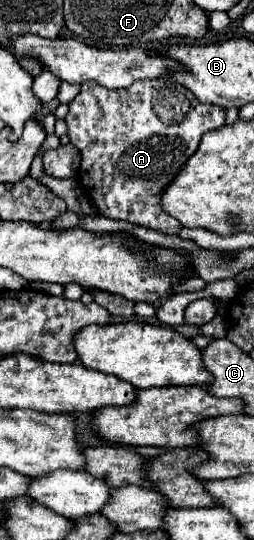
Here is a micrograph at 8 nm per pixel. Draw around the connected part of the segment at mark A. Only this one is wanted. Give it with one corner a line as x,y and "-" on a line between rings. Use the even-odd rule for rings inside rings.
88,80
82,84
80,94
70,102
70,112
66,114
68,138
82,154
82,186
88,190
100,214
114,220
148,226
166,234
178,234
178,228
182,226
174,218
166,216
160,206
158,190
164,190
172,176
196,152
202,134
222,128
224,120
226,116
222,108
198,102
188,88
170,80
136,80
130,88
122,90
108,90
98,82

